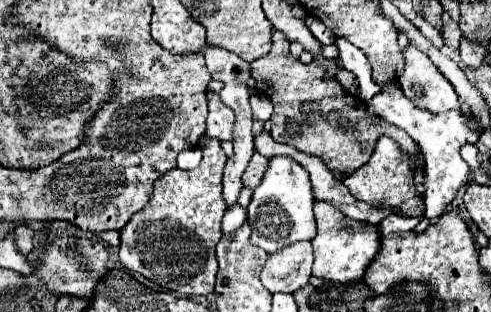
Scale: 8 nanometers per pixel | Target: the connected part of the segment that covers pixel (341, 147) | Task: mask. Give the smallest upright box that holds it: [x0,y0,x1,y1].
[250,29,418,181]

